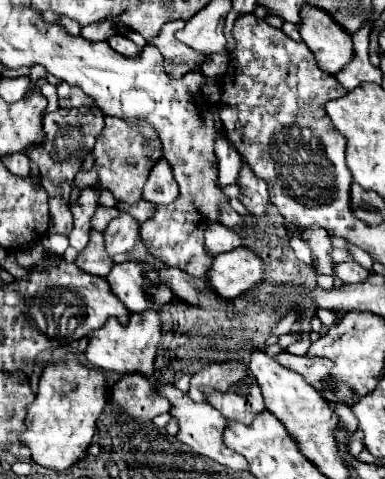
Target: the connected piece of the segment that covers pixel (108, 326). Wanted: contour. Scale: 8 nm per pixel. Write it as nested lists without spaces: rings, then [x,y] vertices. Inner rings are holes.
[[[146,310],[140,314],[132,314],[128,324],[120,324],[118,320],[110,318],[98,332],[92,332],[90,344],[86,350],[86,358],[92,366],[100,370],[114,370],[120,374],[126,372],[140,372],[146,378],[154,376],[154,362],[156,354],[160,350],[162,330],[160,330],[160,318],[156,310]]]

